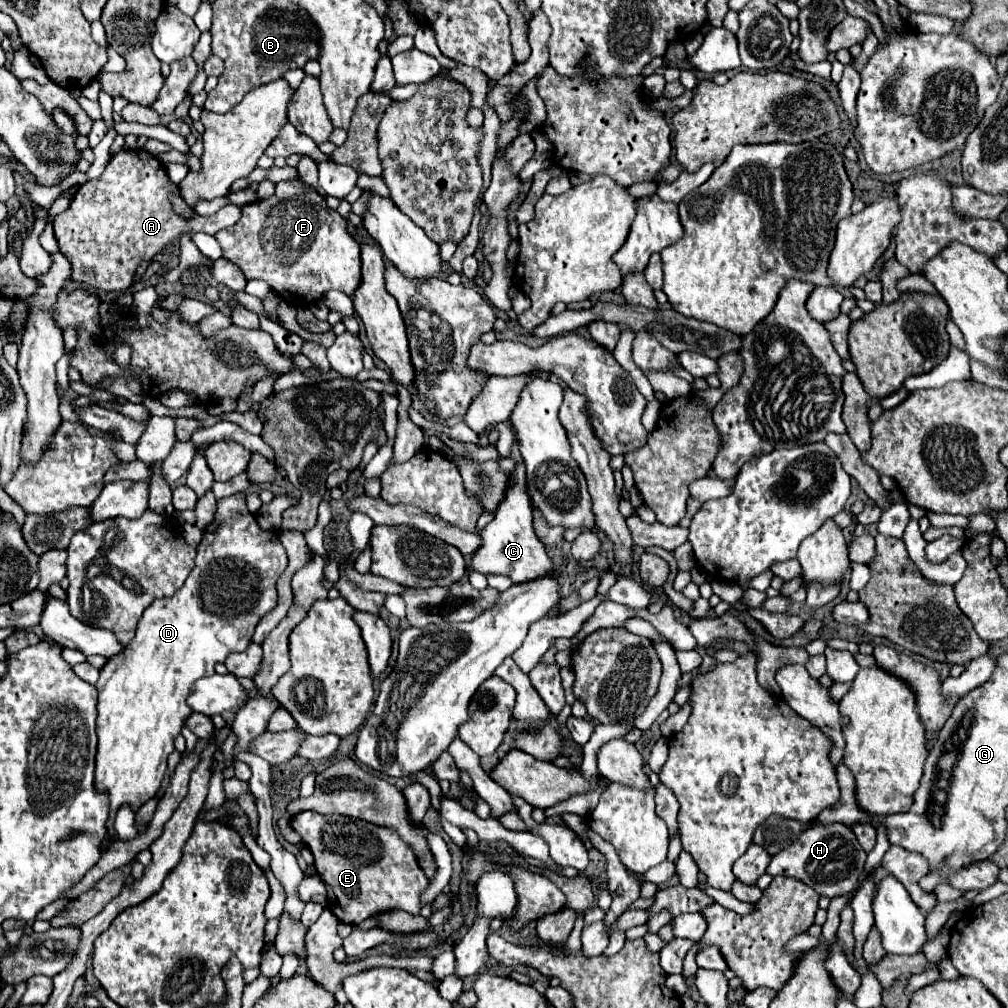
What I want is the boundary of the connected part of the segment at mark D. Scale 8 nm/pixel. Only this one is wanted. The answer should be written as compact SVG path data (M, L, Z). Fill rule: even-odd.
M245 493L217 501L215 519L203 531L203 541L197 547L195 569L185 579L183 587L171 597L155 599L145 609L133 641L125 647L125 651L121 651L121 655L115 655L103 665L101 677L95 685L99 691L95 787L99 791L109 791L109 835L115 835L111 825L123 803L129 803L137 811L139 805L159 791L163 773L167 771L167 757L173 751L173 739L181 733L187 715L191 715L187 697L193 681L213 675L215 665L225 663L229 653L245 651L261 617L277 605L275 583L287 569L287 553L277 533L279 531L275 529L265 531L259 527L257 517L245 505Z

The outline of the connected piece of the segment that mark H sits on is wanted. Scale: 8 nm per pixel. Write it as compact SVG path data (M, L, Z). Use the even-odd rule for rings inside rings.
M811 823L797 841L793 841L785 851L779 851L773 855L767 873L769 875L787 875L801 879L809 887L813 887L819 895L827 897L839 897L845 893L851 893L859 881L859 875L863 871L867 853L863 847L857 843L857 837L851 827L843 823L831 823L831 825L821 825L821 823Z

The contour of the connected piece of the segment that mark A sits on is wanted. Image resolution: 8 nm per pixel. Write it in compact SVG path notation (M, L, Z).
M129 149L129 151L119 151L111 157L107 163L103 175L99 179L87 181L81 185L69 205L69 209L61 215L55 217L53 227L55 227L55 237L61 247L61 253L71 261L73 265L73 275L71 279L85 283L87 287L93 287L97 291L127 291L133 285L133 273L143 261L151 261L165 245L169 245L173 239L177 239L183 233L189 231L203 231L209 235L215 235L217 231L231 227L239 221L241 209L237 205L225 205L211 217L197 215L193 211L191 219L185 219L173 211L171 205L171 195L181 197L181 189L167 177L167 171L163 163L153 157L151 153L143 153L143 149Z

